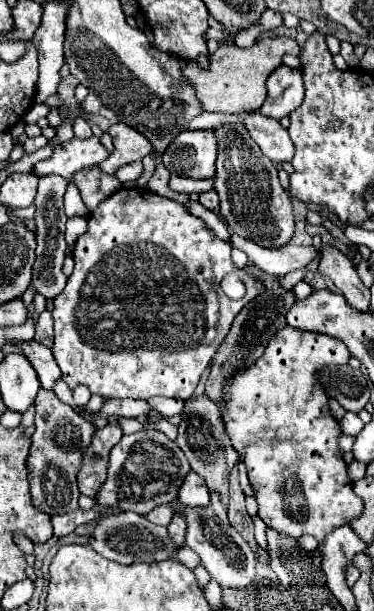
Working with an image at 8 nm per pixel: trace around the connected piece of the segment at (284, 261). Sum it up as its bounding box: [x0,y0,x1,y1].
[230,235,320,273]

